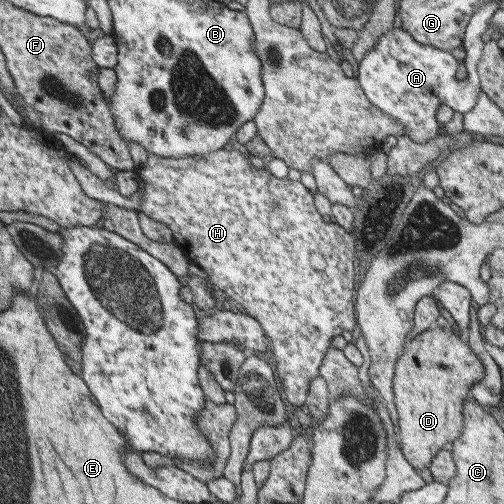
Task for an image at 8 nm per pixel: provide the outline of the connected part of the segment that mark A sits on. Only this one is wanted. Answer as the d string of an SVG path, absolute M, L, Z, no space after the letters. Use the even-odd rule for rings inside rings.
M392 27L390 32L383 33L377 45L363 54L358 63L356 78L365 98L393 122L401 124L405 128L403 135L413 142L421 143L435 136L437 120L433 120L433 110L437 110L437 106L445 104L461 115L475 106L476 95L465 92L461 82L455 80L455 58L428 44L419 44L401 27Z

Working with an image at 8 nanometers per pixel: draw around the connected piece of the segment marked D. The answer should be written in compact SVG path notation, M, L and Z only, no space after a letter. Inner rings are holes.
M437 325L430 326L427 330L409 340L409 347L405 347L394 367L392 389L394 392L394 406L397 417L397 438L400 451L404 459L414 468L428 468L437 451L441 451L447 442L453 443L462 434L464 428L464 413L462 407L469 396L471 384L483 378L481 361L475 358L465 342L459 342L455 332L444 330Z

